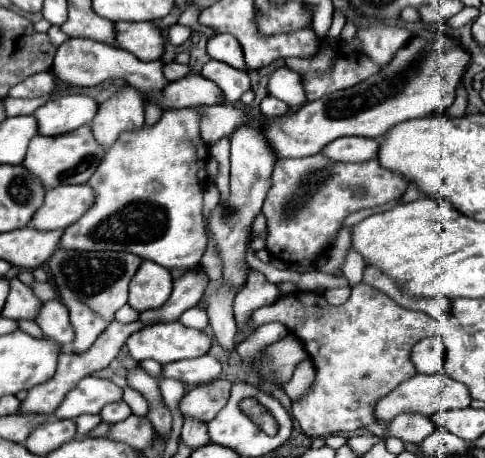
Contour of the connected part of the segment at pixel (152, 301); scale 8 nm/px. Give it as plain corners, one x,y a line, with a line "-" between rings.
142,261
134,279
130,281
128,303
138,311
158,309
166,303
172,291
172,275
154,261

